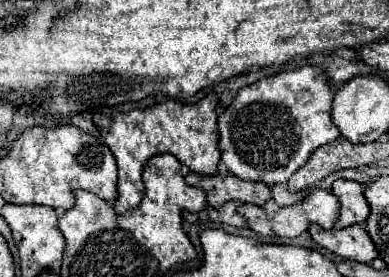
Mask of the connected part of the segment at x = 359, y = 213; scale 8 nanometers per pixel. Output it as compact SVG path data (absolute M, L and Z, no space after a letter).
M336 179L332 185L332 193L340 201L340 219L336 221L334 229L344 229L350 225L362 225L368 219L370 205L364 197L362 183Z

